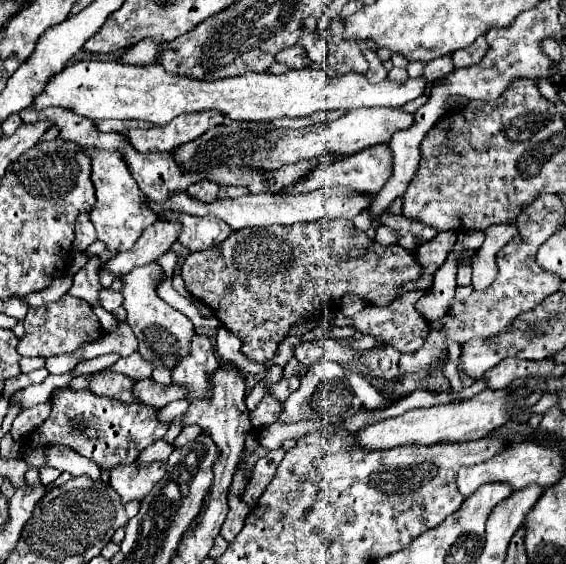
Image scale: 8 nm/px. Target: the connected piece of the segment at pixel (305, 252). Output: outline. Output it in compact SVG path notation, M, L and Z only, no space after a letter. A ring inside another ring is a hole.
M319 219L293 223L291 227L273 225L263 229L239 229L219 243L219 247L189 253L181 267L181 277L191 295L213 309L213 315L243 341L241 351L255 363L271 363L279 343L289 335L291 327L311 317L323 317L327 305L339 307L343 297L357 295L367 305L387 307L395 297L399 297L399 287L407 281L417 281L421 273L423 267L411 251L399 245L385 247L371 241L349 219ZM357 247L367 247L367 253L351 257L349 251Z

